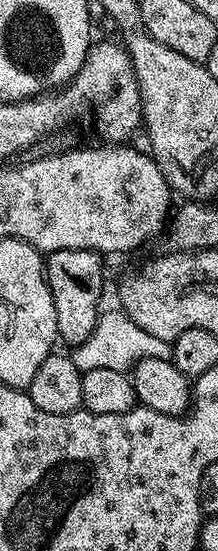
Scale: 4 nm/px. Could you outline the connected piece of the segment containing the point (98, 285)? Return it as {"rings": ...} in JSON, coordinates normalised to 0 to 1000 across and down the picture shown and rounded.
{"rings":[[[413,454],[248,456],[216,463],[211,503],[220,508],[220,521],[239,525],[239,543],[248,544],[248,566],[257,568],[257,603],[280,623],[330,621],[326,624],[362,624],[376,621],[394,621],[436,599],[440,583],[468,568],[468,557],[459,557],[459,525],[468,525],[477,519],[477,483],[468,477],[459,477],[459,472],[468,472],[463,463]]]}

